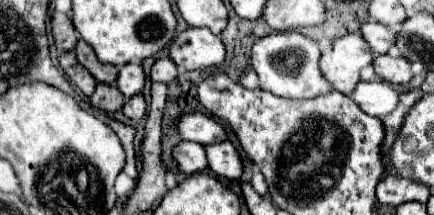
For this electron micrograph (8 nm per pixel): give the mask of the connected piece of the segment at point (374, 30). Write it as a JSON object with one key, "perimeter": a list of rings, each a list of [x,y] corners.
{"perimeter":[[[379,22],[361,24],[361,36],[367,40],[375,54],[385,54],[395,44],[395,32]]]}

